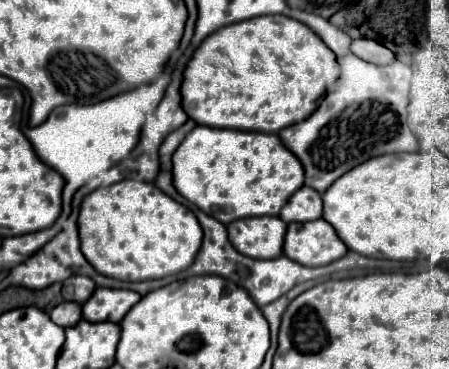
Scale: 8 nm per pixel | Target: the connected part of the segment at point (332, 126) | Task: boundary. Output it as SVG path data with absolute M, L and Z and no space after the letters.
M354 54L338 58L340 76L336 88L324 98L322 106L310 118L284 128L278 136L284 146L304 166L304 184L320 194L344 172L380 154L418 152L420 142L406 124L410 66L394 62L390 66L370 64Z

